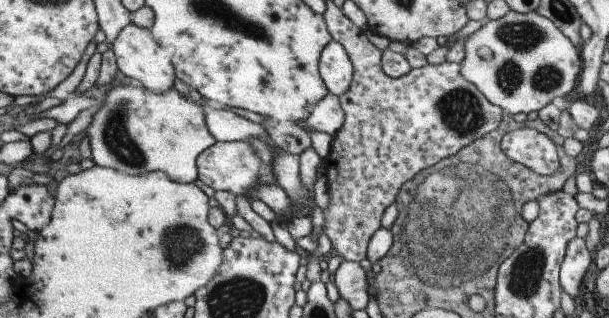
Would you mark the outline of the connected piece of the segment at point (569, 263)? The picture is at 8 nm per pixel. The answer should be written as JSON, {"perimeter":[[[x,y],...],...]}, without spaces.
{"perimeter":[[[575,236],[566,247],[566,254],[560,267],[560,286],[573,299],[579,295],[581,281],[591,265],[591,252],[585,240]]]}

